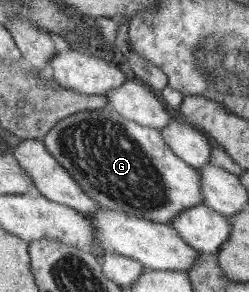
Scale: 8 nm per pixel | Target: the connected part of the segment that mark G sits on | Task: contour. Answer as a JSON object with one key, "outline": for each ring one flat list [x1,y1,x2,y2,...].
{"outline":[[110,106,60,121,45,135,45,144,102,208,172,223,184,210,201,205,203,200,199,171,168,146,161,130,124,118]]}

